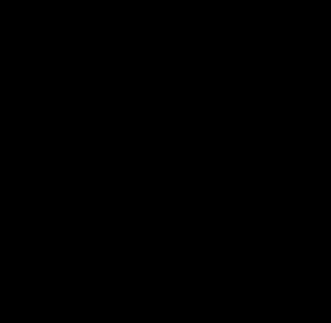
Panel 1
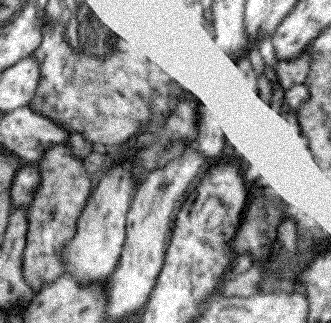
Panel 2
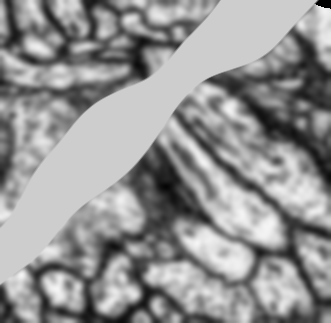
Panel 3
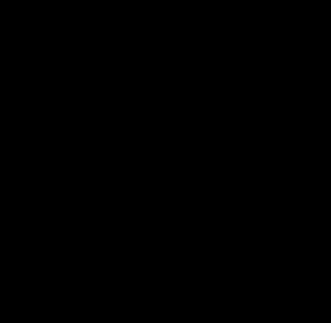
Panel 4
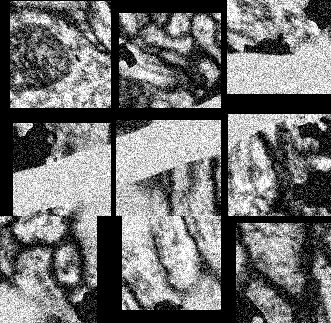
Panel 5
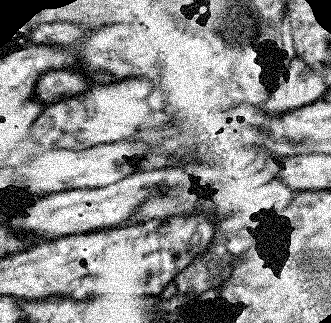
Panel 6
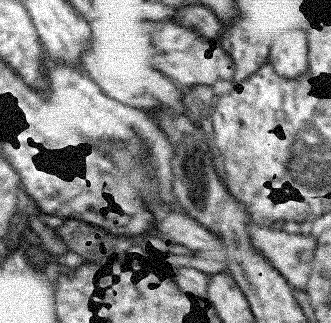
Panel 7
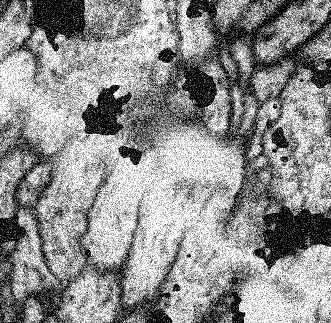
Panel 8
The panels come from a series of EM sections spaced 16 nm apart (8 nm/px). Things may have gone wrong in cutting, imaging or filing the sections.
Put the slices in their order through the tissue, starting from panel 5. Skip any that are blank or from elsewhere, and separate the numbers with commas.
5, 3, 8, 2, 7, 6

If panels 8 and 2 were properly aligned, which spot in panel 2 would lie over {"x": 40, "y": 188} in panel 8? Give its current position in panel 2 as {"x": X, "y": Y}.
{"x": 35, "y": 187}

